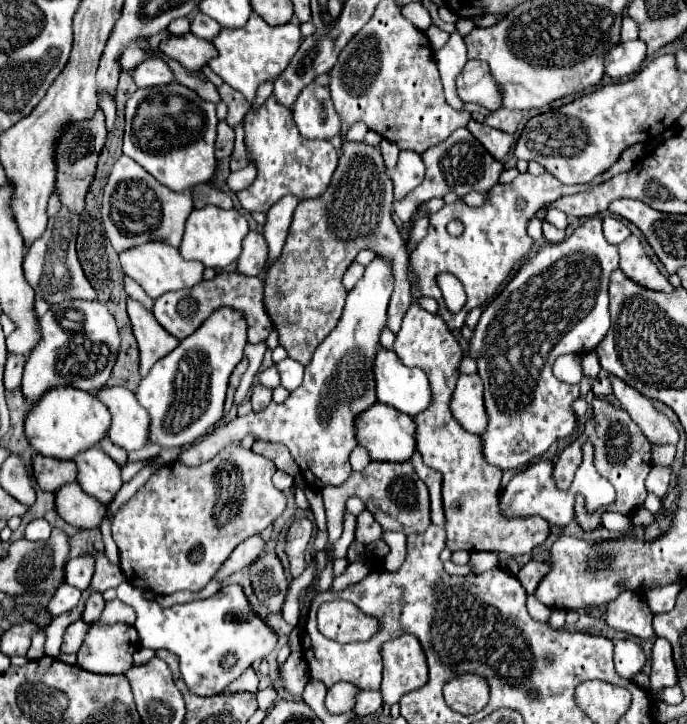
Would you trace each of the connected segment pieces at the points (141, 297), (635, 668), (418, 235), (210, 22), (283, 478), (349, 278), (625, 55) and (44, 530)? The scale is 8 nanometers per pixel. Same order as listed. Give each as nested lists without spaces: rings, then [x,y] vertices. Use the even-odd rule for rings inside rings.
[[[125,275],[125,291],[127,291],[127,295],[131,295],[133,299],[137,299],[139,303],[143,303],[143,305],[147,305],[147,309],[151,309],[153,307],[153,301],[151,301],[151,297],[147,297],[145,293],[143,293],[143,289],[137,285],[137,281],[135,279],[131,279],[131,277],[127,277]]]
[[[613,639],[613,645],[615,645],[615,669],[621,677],[631,679],[639,671],[643,671],[647,663],[647,655],[637,641]]]
[[[423,217],[423,219],[417,219],[417,221],[413,223],[413,233],[411,233],[411,239],[407,241],[407,253],[409,253],[409,255],[413,253],[415,245],[419,245],[419,241],[425,237],[425,231],[427,231],[427,227],[429,227],[429,219],[427,219],[427,217]]]
[[[197,13],[197,15],[193,17],[193,21],[191,21],[191,33],[195,33],[197,37],[203,37],[203,39],[207,39],[207,41],[215,39],[221,29],[223,29],[223,27],[221,27],[215,19],[207,17],[205,13]]]
[[[277,470],[273,475],[273,484],[279,491],[287,491],[287,489],[291,489],[293,483],[294,478],[285,473],[285,471]]]
[[[357,261],[351,265],[351,269],[347,269],[347,273],[345,273],[345,277],[343,277],[343,285],[345,285],[347,291],[351,291],[351,289],[355,287],[355,283],[363,277],[363,271],[365,271],[365,267],[359,265]]]
[[[639,39],[615,45],[605,57],[605,75],[611,79],[621,79],[633,75],[647,57],[647,45]]]
[[[36,518],[27,525],[25,539],[29,541],[47,541],[51,533],[51,525],[44,518]]]

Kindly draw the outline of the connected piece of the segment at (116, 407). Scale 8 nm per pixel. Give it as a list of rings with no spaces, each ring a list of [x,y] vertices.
[[[125,387],[99,389],[97,397],[113,415],[109,439],[125,451],[143,449],[149,443],[149,413],[139,405],[135,393]]]

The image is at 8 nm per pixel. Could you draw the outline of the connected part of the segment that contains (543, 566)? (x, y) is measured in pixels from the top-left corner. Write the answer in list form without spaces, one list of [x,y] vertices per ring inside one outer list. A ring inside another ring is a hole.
[[[529,561],[517,575],[517,579],[523,583],[525,591],[529,595],[535,593],[537,585],[541,583],[541,579],[551,571],[551,563],[539,563],[539,561]]]

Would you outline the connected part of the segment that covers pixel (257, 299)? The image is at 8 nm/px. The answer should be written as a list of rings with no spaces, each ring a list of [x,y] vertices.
[[[219,273],[215,279],[203,281],[193,289],[165,293],[163,297],[155,299],[153,315],[163,329],[167,329],[173,337],[183,341],[189,335],[193,335],[215,309],[221,309],[221,307],[231,307],[245,313],[249,343],[261,343],[269,337],[271,321],[267,317],[267,311],[263,309],[263,281],[259,281],[259,277],[247,277],[241,273]]]

